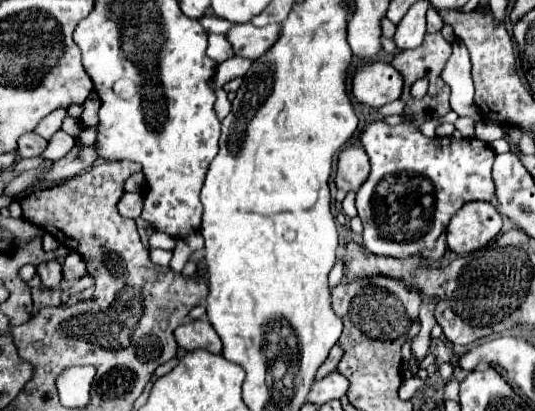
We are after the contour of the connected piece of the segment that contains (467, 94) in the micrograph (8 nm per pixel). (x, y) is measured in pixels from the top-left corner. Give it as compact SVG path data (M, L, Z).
M463 42L453 44L453 54L443 70L443 80L451 88L451 110L459 116L469 116L479 122L479 112L473 102L473 78L471 78L471 62L469 52Z

